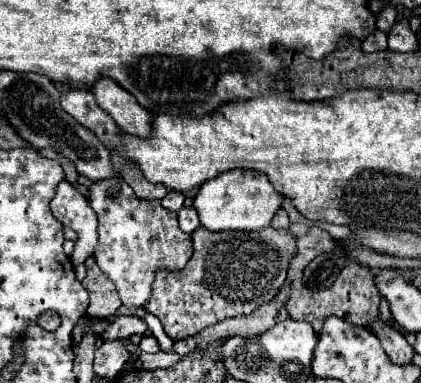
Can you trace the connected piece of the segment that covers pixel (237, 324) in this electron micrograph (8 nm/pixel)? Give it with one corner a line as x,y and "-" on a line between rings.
275,297
271,303
263,305
261,309
255,309
249,317
225,319
221,321
221,325
199,331
193,339
201,341
203,345
211,345
213,341
221,341
233,335
241,335
241,337
261,335
277,323
277,315
279,315
279,297

